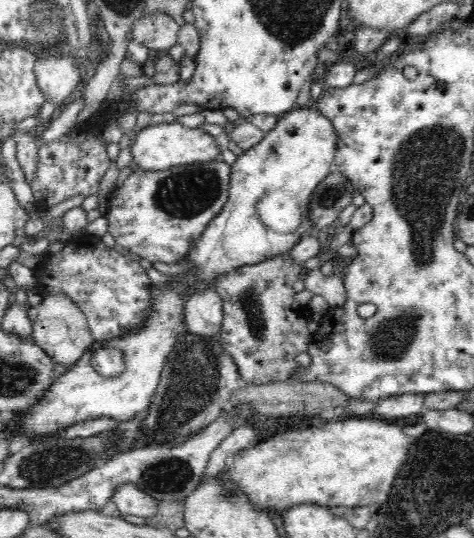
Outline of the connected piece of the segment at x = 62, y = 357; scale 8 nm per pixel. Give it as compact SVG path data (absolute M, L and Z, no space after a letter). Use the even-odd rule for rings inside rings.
M62 294L44 296L37 310L38 317L33 322L33 341L52 358L52 362L72 368L95 342L84 313L74 301Z

